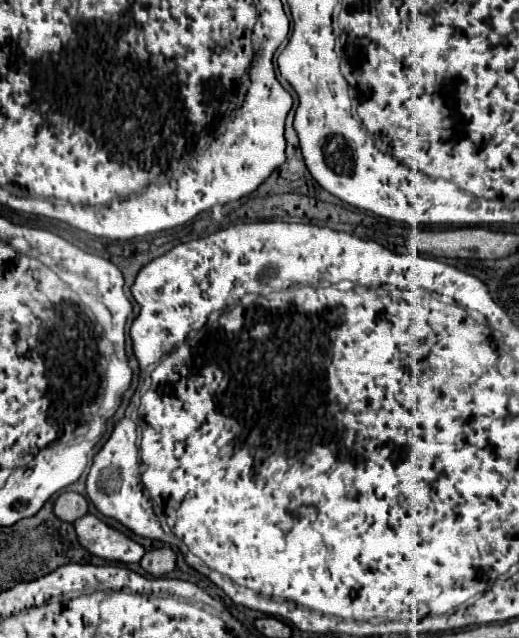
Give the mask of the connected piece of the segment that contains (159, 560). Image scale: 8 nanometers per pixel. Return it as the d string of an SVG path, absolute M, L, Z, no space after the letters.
M170 547L146 551L144 557L140 559L140 567L154 577L162 577L162 575L170 573L174 569L174 565L176 565L176 555Z

